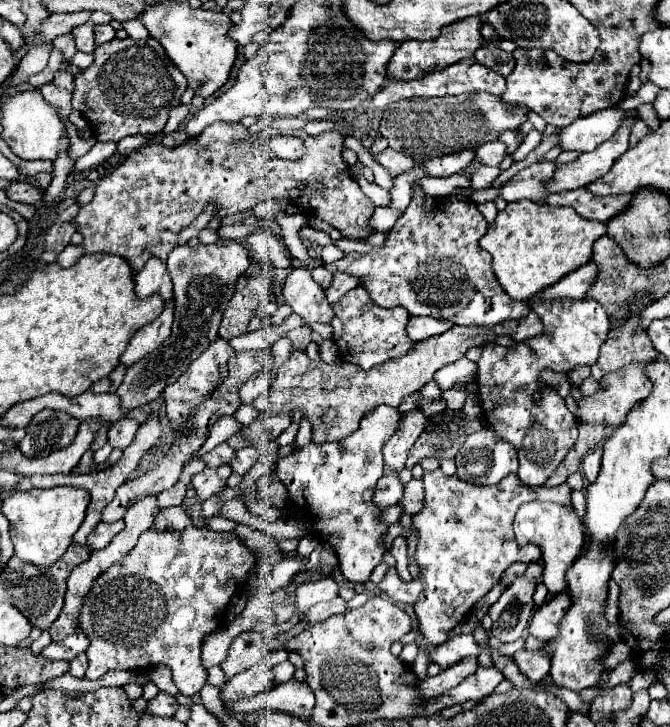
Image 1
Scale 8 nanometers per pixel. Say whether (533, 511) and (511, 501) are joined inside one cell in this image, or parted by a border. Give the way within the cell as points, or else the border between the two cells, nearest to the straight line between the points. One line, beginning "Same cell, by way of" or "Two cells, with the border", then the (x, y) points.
Two cells, with the border (541, 558), (542, 551), (539, 551), (537, 544), (521, 545), (516, 540), (513, 531), (513, 521), (520, 506), (531, 501), (550, 501), (573, 509)

